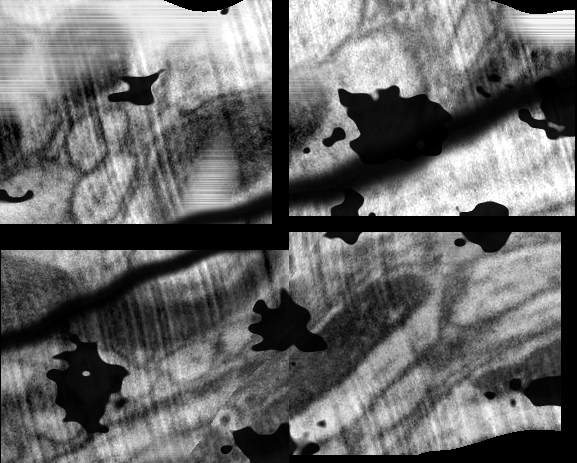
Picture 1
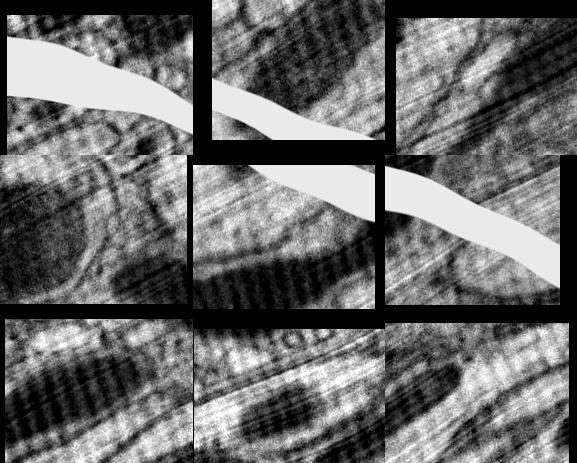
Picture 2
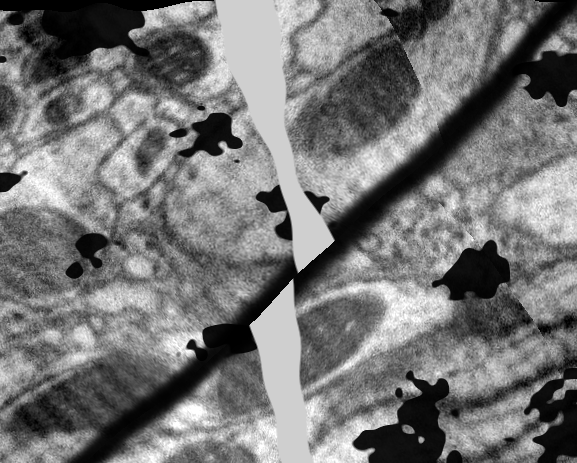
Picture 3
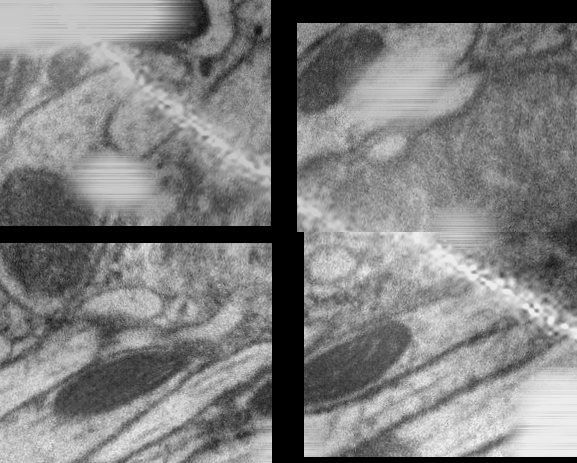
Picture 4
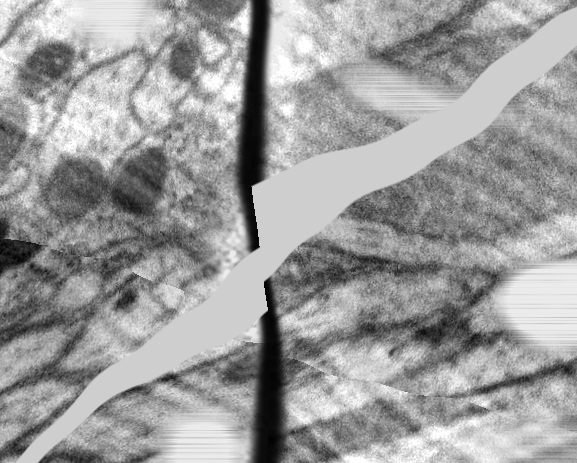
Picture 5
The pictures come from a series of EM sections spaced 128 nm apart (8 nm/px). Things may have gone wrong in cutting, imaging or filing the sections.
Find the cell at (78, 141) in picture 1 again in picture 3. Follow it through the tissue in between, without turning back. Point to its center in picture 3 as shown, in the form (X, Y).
(134, 107)

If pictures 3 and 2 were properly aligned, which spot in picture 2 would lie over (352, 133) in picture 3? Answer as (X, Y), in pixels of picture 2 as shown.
(327, 68)

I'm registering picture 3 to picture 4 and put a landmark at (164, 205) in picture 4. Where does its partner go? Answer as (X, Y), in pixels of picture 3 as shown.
(167, 232)

